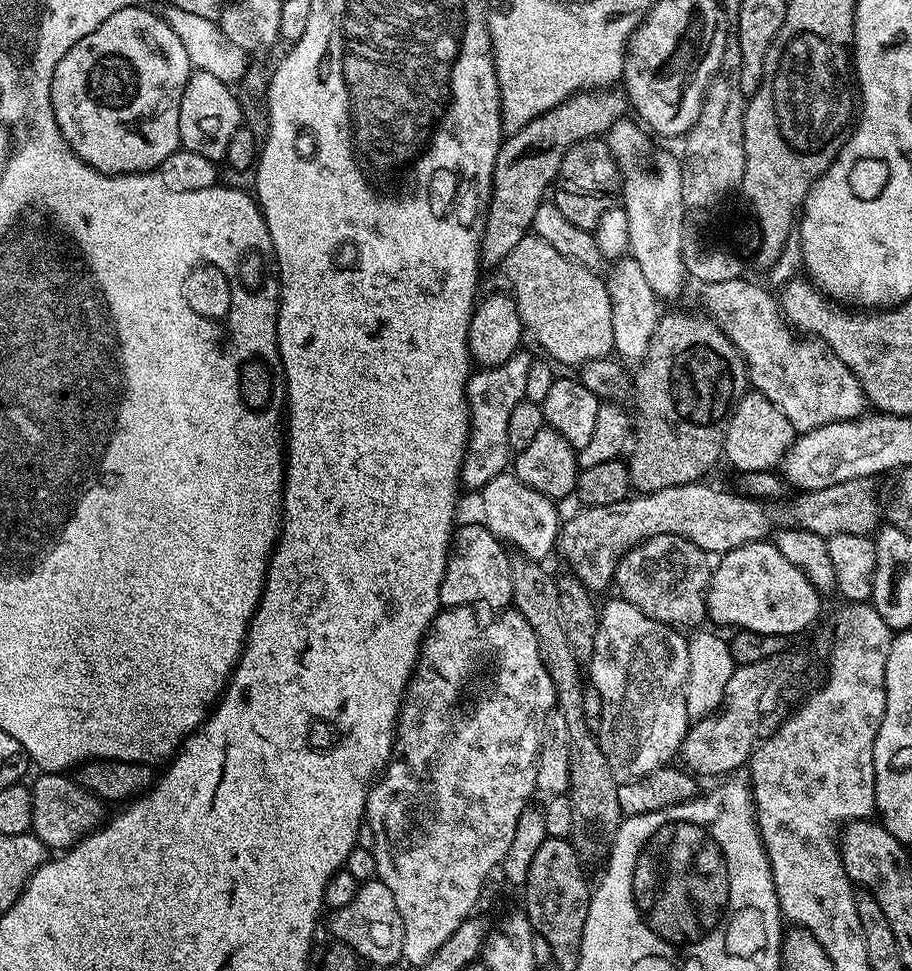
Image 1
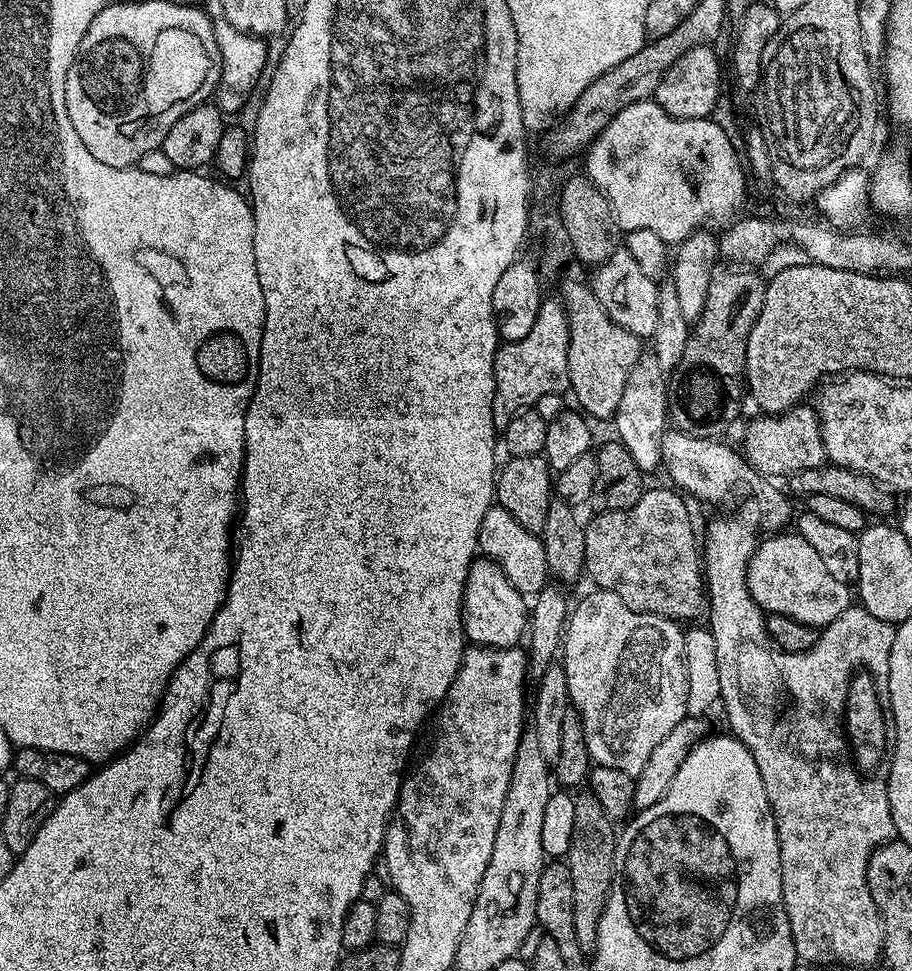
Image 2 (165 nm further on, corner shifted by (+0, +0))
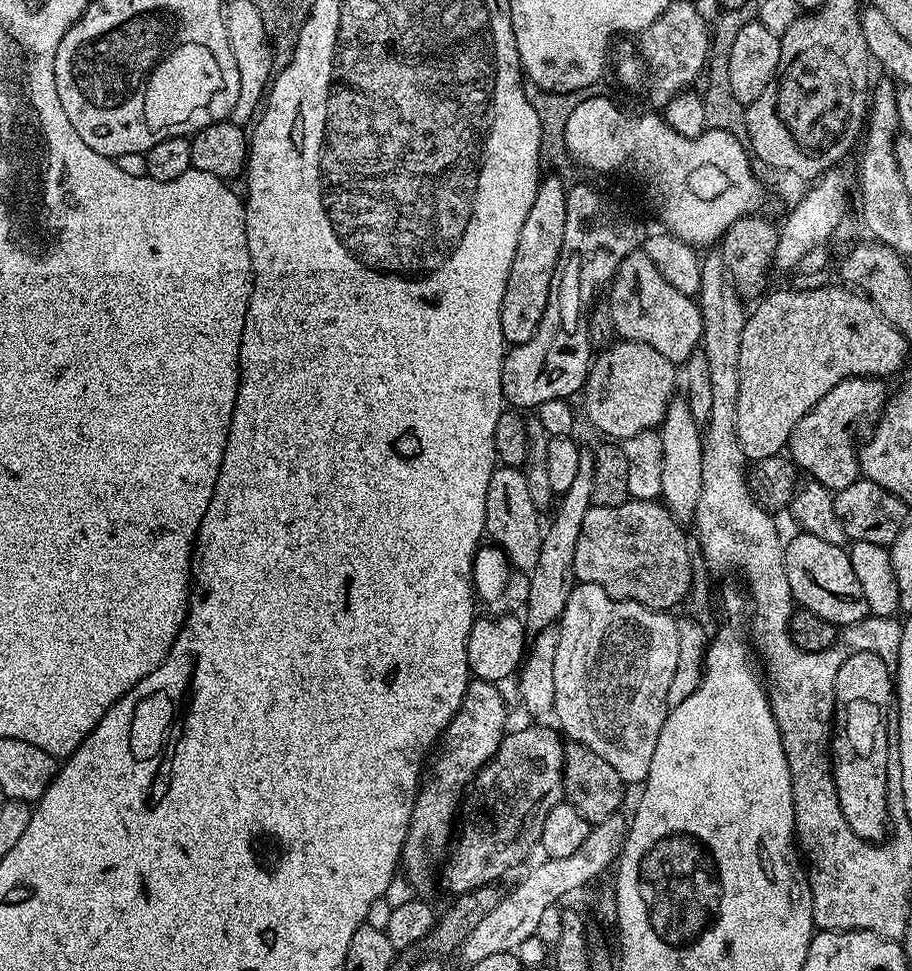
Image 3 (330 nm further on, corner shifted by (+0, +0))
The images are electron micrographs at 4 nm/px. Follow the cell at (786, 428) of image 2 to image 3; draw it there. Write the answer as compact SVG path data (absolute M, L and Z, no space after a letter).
M852 376L848 380L838 382L829 392L815 404L794 426L794 430L788 439L787 455L801 473L809 472L811 479L817 480L822 486L826 486L833 494L840 492L851 483L861 479L860 457L858 455L858 439L856 440L856 424L863 420L875 421L883 412L885 404L890 399L890 391L883 379L869 378L866 376Z

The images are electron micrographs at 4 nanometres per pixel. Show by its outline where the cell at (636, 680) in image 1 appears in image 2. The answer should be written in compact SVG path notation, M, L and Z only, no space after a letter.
M592 590L592 593L577 608L575 605L571 609L562 637L562 663L566 670L566 682L570 686L568 698L571 707L580 712L586 734L586 746L591 759L597 765L622 770L635 778L642 770L642 766L646 766L646 761L649 760L651 752L658 747L658 742L662 742L662 738L666 738L666 734L670 734L670 730L674 730L674 726L678 726L678 722L682 722L685 716L689 715L687 710L687 666L684 664L684 635L685 633L677 621L668 620L664 616L635 612L630 606L626 606L626 602L622 602L622 598L618 598L618 594L613 592Z

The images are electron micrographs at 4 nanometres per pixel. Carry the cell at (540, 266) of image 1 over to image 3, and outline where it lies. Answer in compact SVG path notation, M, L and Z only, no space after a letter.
M621 339L619 342L613 342L609 348L603 349L593 359L592 366L588 369L588 380L582 389L584 412L588 415L589 422L604 435L601 437L623 442L634 434L655 429L664 421L666 410L674 399L672 391L675 390L676 384L678 388L677 365L662 354L658 354L658 350L654 350L654 346Z

